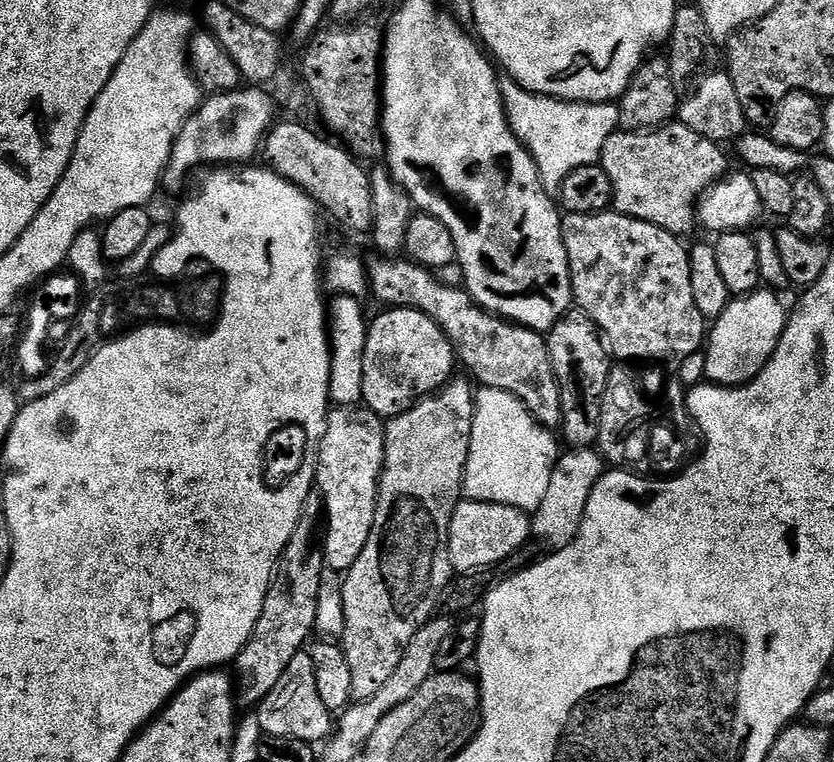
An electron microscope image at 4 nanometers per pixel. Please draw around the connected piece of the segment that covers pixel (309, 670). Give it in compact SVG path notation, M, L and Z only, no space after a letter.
M311 651L299 652L286 666L286 674L278 681L278 686L258 705L260 712L260 732L274 738L298 738L313 746L327 741L334 731L334 713L328 709L318 695L318 685L314 682L314 662Z

